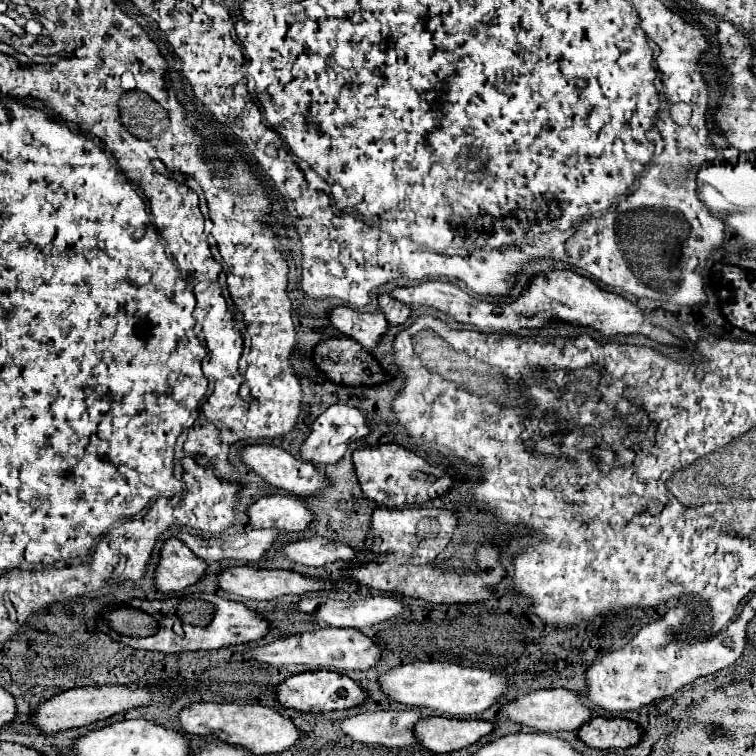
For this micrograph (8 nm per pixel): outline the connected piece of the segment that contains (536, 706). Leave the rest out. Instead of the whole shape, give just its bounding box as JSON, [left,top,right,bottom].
[501,689,593,731]

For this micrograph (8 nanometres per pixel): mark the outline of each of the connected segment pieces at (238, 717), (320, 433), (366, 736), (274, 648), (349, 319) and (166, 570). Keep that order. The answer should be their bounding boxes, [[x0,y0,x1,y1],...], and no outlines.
[[179,703,305,755],[301,403,371,465],[335,709,425,749],[243,629,383,671],[329,307,389,349],[155,539,207,593]]

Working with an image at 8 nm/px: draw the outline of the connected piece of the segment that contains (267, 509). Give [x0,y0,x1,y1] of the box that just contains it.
[249,495,313,531]

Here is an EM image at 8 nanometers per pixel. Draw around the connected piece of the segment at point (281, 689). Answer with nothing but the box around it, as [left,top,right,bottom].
[277,671,367,713]

